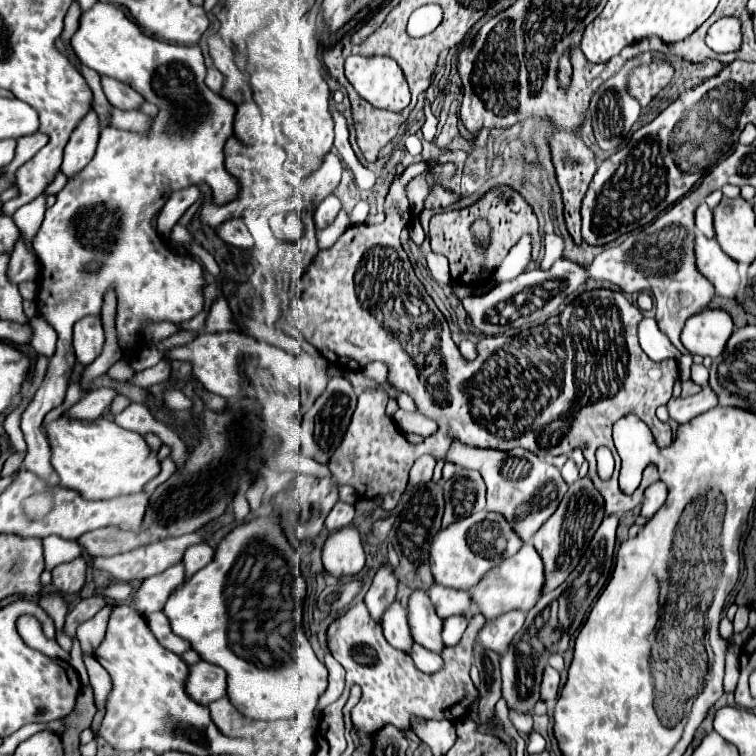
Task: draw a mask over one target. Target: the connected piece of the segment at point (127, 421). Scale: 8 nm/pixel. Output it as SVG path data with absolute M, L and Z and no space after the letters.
M130 403L124 411L116 415L116 423L124 429L130 429L134 433L146 435L146 433L156 433L158 435L158 421L150 415L148 407L142 403Z

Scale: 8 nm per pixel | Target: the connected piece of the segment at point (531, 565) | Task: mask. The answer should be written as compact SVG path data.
M524 543L514 557L506 559L506 563L500 563L498 571L490 571L490 575L486 575L486 579L482 579L482 583L478 583L478 587L472 589L472 603L476 605L476 609L480 609L480 613L486 619L494 619L512 609L530 611L536 599L542 595L542 585L544 585L542 559L532 543Z

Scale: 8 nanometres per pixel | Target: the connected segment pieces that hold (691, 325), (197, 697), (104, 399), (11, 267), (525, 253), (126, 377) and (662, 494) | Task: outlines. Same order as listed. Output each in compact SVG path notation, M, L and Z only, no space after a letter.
M702 309L698 315L686 319L686 327L682 329L682 345L692 355L714 359L726 347L732 331L734 323L726 311Z
M200 661L190 667L186 691L194 697L194 701L210 705L212 701L226 695L226 671L214 663Z
M100 387L94 389L90 393L86 393L78 405L70 407L68 413L74 415L76 419L94 419L100 417L104 413L104 409L112 403L112 399L116 397L116 389L112 387Z
M18 239L12 255L10 255L10 263L6 269L6 277L20 285L22 281L32 281L36 277L36 267L34 267L34 257L30 255L30 251L26 249L26 245L22 243L22 239Z
M523 235L498 268L498 283L514 279L531 262L531 236Z
M118 361L110 367L110 377L118 383L124 383L124 381L130 381L130 377L134 375L134 371L130 369L130 365L126 361Z
M662 481L652 483L646 491L644 491L644 503L642 503L642 517L650 519L666 501L668 497L668 489Z

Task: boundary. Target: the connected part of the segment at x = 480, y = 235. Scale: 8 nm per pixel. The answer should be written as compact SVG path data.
M476 219L470 227L470 233L472 233L478 247L482 247L482 249L488 247L488 243L490 243L490 225L484 219Z

